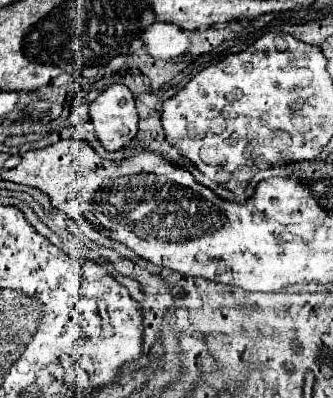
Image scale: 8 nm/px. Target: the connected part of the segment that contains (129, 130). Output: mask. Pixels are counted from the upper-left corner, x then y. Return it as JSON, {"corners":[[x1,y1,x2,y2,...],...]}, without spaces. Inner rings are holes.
{"corners":[[112,84,104,92,100,92,98,98,90,104,90,122,94,124,96,138,108,152,116,152,124,148,138,132,138,114,130,90,122,84]]}

